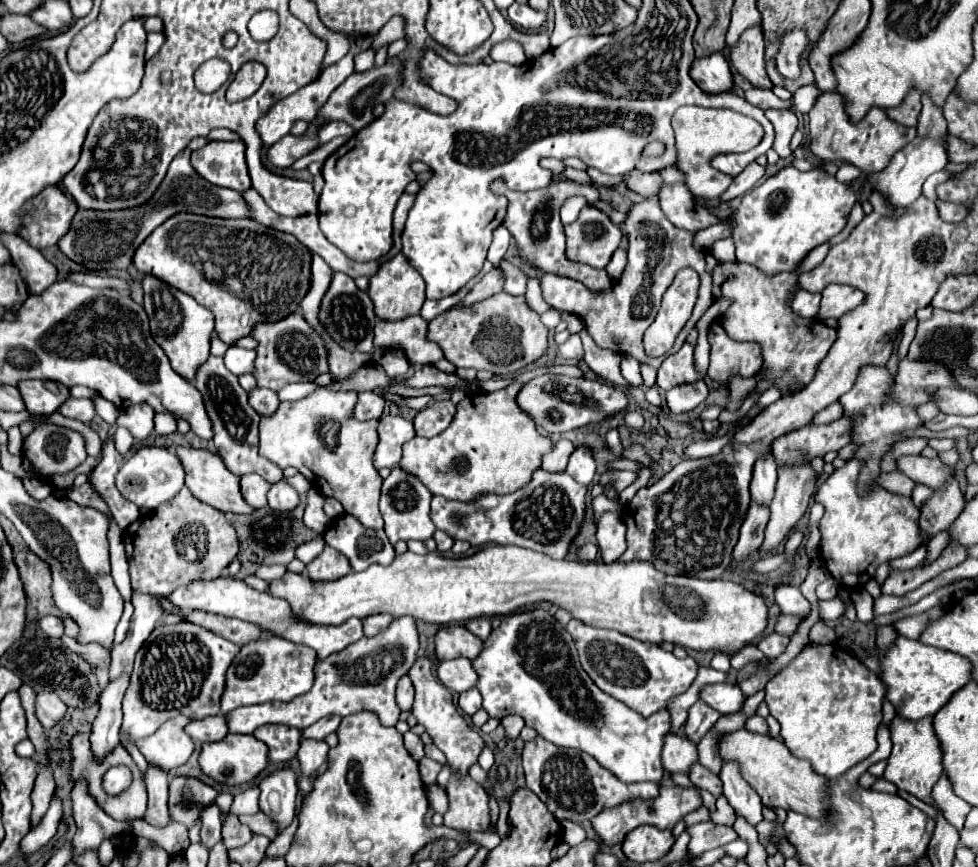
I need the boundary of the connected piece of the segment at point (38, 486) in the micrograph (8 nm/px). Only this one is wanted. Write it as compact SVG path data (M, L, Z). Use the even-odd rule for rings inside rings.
M24 478L24 488L30 496L34 496L34 500L44 500L52 494L52 486L38 478Z

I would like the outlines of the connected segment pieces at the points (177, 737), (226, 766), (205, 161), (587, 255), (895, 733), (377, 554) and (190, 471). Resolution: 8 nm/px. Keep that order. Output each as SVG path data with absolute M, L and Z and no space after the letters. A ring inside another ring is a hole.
M170 718L156 730L154 736L142 738L142 742L138 742L138 750L144 754L148 764L168 772L190 758L194 742L184 732L186 722L190 722L190 718Z
M228 734L222 742L202 744L198 764L202 766L202 772L206 776L214 778L216 782L234 786L234 784L244 784L244 782L254 780L268 764L266 754L268 754L266 746L260 740L256 740L252 734L250 736L246 736L246 734Z
M240 140L232 142L208 142L204 148L192 152L194 170L214 186L246 192L252 188L244 146Z
M586 206L580 210L580 216L564 226L566 232L566 256L574 262L590 264L594 268L606 268L612 254L622 242L622 232L610 218Z
M894 718L890 724L892 734L892 754L888 758L888 766L884 770L884 776L888 782L896 784L898 790L906 790L908 794L916 796L928 806L936 806L932 800L932 788L942 776L942 750L938 744L938 738L932 728L932 718L922 718L918 722L910 722L904 718Z
M342 514L330 524L324 540L328 546L342 552L356 572L366 570L374 562L386 566L396 556L394 546L382 528L366 528L362 522L358 522L358 518L350 514Z
M176 446L176 456L180 458L184 472L186 472L186 486L188 490L202 500L204 504L210 504L212 508L220 510L220 512L238 512L238 514L250 514L254 512L254 508L250 508L242 494L240 494L240 478L230 474L226 470L226 466L222 466L222 460L218 458L218 454L210 452L210 450L202 450L202 448L192 448L192 446Z

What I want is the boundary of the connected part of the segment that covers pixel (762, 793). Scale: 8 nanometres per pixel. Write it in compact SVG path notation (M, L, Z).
M740 728L718 738L718 752L724 762L738 764L738 768L742 770L742 778L746 778L746 782L754 786L754 790L758 790L756 794L762 798L764 806L794 810L810 818L822 818L826 814L828 778L816 774L810 762L792 756L790 750L786 750L784 742L770 736L758 736L746 728Z

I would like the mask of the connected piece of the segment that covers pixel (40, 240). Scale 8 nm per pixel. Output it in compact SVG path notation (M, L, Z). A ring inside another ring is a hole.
M62 186L46 188L34 198L34 206L30 206L30 214L26 214L26 230L22 230L22 238L38 250L56 244L70 228L76 210L76 202Z

